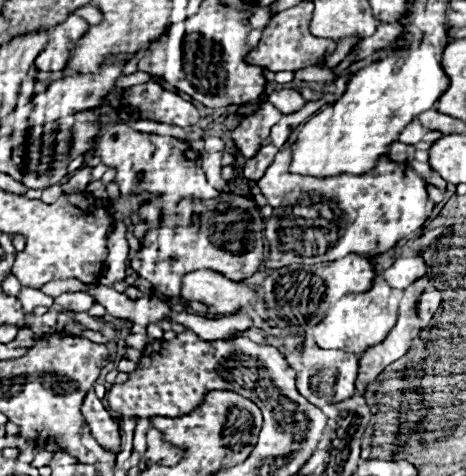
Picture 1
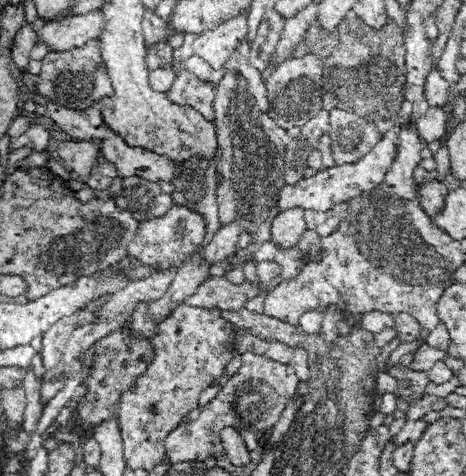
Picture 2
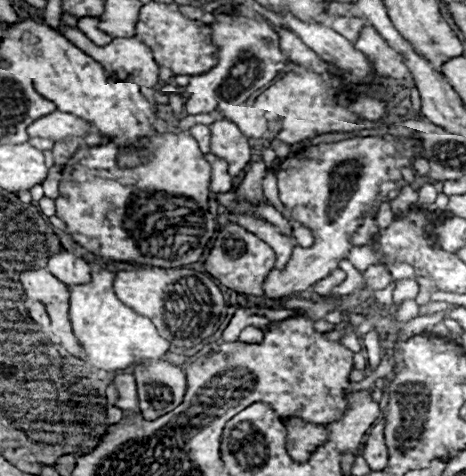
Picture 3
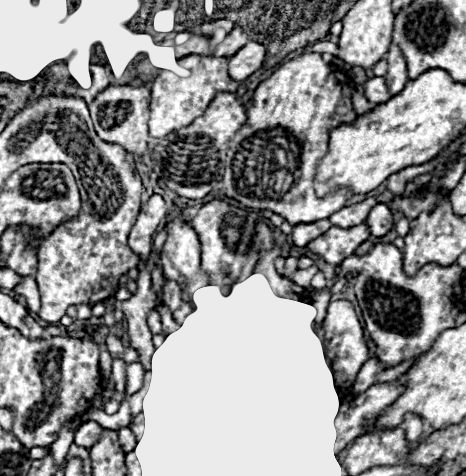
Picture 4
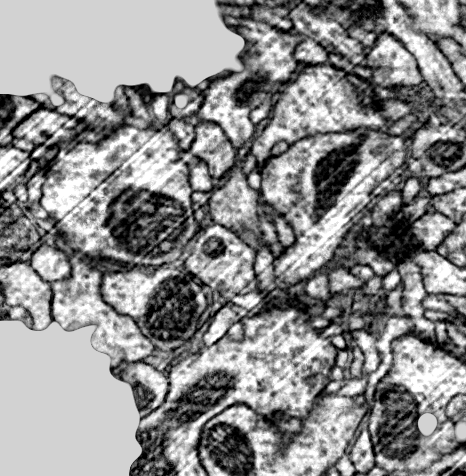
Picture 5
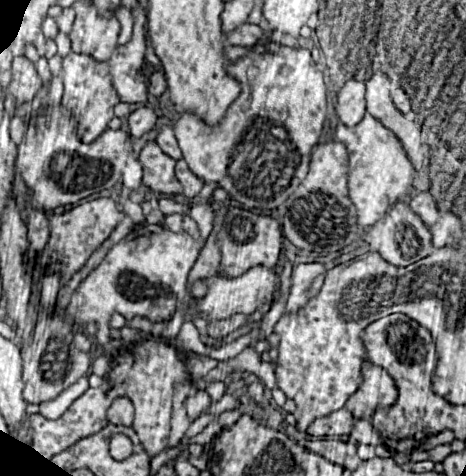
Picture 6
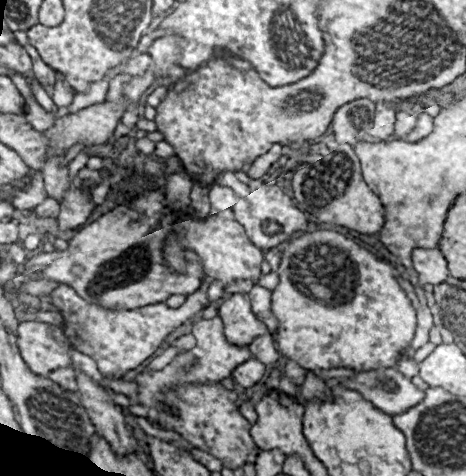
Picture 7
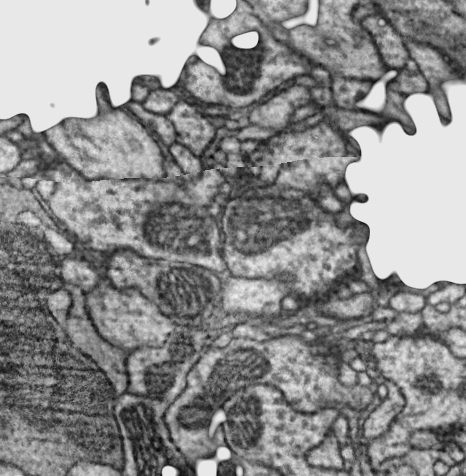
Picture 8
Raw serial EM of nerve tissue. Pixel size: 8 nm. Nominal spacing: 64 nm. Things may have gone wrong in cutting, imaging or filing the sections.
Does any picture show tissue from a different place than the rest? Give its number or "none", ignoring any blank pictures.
2

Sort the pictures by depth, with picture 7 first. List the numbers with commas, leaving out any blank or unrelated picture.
7, 5, 3, 6, 4, 1, 8

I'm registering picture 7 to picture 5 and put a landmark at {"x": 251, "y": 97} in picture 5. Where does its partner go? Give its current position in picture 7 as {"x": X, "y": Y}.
{"x": 186, "y": 361}

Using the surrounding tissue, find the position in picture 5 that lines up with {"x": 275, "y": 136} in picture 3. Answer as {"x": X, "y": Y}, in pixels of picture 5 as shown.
{"x": 259, "y": 134}

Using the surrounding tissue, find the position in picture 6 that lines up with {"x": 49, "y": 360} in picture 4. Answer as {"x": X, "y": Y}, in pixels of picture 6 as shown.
{"x": 271, "y": 455}

